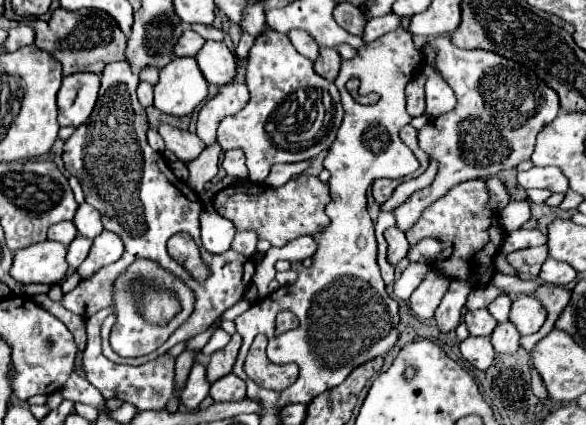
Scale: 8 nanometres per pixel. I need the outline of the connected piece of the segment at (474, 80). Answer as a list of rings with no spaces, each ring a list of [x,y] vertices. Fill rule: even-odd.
[[[448,36],[432,38],[424,44],[424,48],[426,46],[434,46],[434,50],[438,50],[436,68],[456,92],[458,104],[452,112],[430,120],[418,132],[420,148],[436,158],[440,168],[428,188],[414,192],[394,210],[396,226],[402,232],[408,232],[410,226],[418,222],[422,212],[458,182],[488,178],[530,160],[538,132],[556,118],[560,108],[558,94],[552,88],[536,76],[522,76],[518,64],[512,70],[510,60],[500,58],[494,52],[456,48]]]

